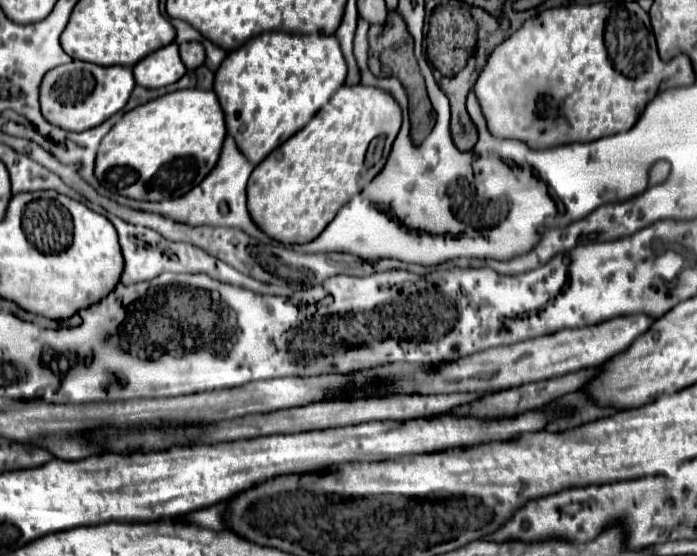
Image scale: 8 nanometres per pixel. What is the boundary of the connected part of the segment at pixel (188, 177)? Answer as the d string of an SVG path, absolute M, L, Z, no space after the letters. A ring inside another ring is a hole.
M183 89L157 97L125 113L103 137L97 159L97 181L123 197L137 201L177 199L205 179L221 153L225 117L213 91Z

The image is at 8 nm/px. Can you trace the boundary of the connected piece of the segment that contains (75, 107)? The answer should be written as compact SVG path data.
M71 61L53 67L41 79L39 103L43 117L65 131L87 131L101 125L105 119L121 111L135 87L135 79L129 67L101 67L85 61Z

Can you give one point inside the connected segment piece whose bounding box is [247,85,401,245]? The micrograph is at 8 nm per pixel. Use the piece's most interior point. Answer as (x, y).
(292, 196)

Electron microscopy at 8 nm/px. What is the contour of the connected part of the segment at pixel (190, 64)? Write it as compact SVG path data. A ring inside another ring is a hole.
M181 43L179 55L187 69L197 69L205 61L205 51L203 51L201 43Z

